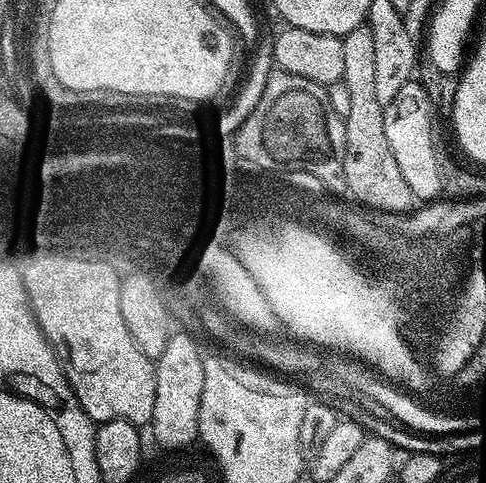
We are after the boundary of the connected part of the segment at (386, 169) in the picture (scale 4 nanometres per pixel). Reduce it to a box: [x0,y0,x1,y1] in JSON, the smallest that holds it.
[341,26,417,213]

